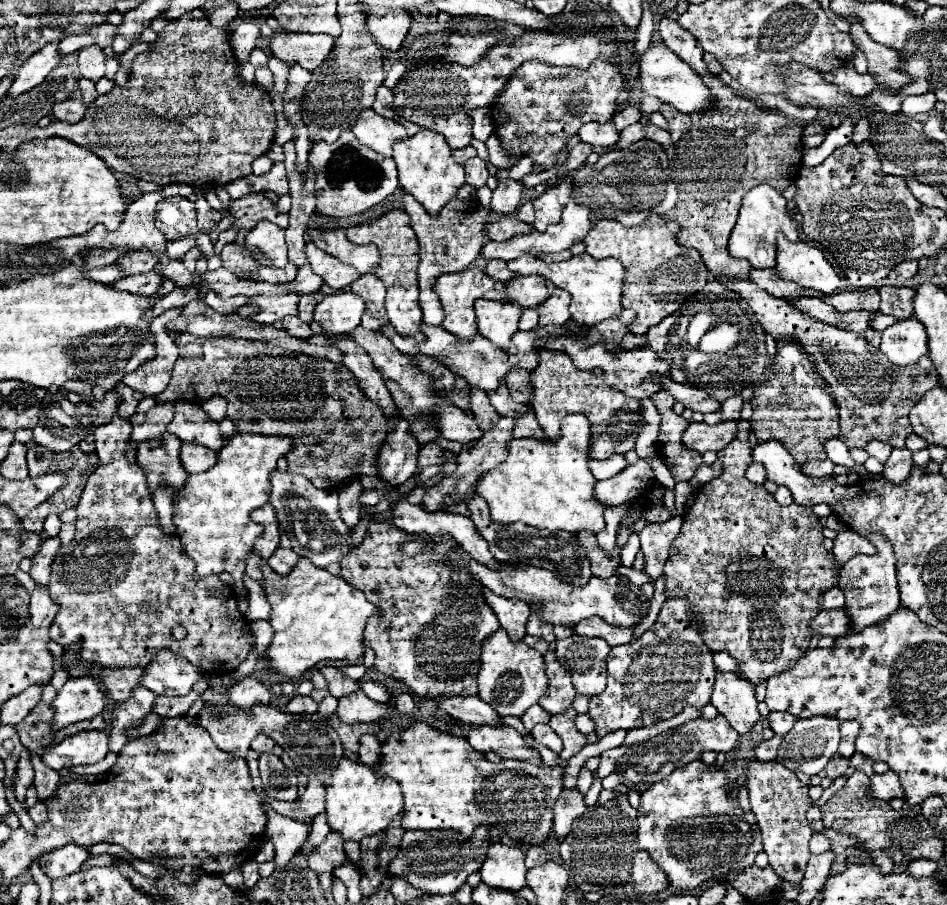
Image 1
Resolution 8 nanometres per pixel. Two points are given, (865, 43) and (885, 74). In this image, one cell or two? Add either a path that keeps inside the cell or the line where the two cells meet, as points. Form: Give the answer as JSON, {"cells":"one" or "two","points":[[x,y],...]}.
{"cells":"one","points":[[876,57]]}

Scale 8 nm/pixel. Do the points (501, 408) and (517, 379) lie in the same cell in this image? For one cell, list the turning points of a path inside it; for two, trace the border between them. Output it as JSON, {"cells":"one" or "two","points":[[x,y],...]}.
{"cells":"two","points":[[504,382],[506,382],[506,386],[508,386],[510,394],[512,395],[512,398],[515,400],[515,403],[529,405]]}

